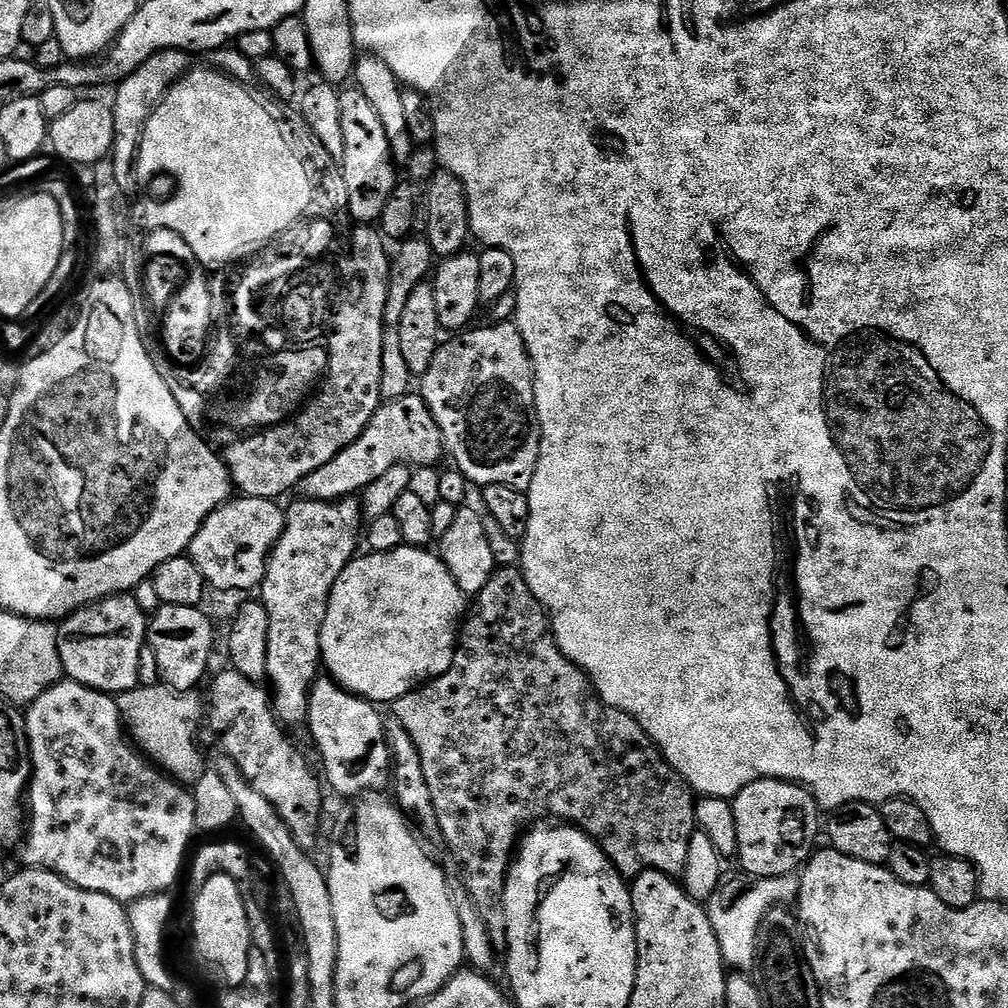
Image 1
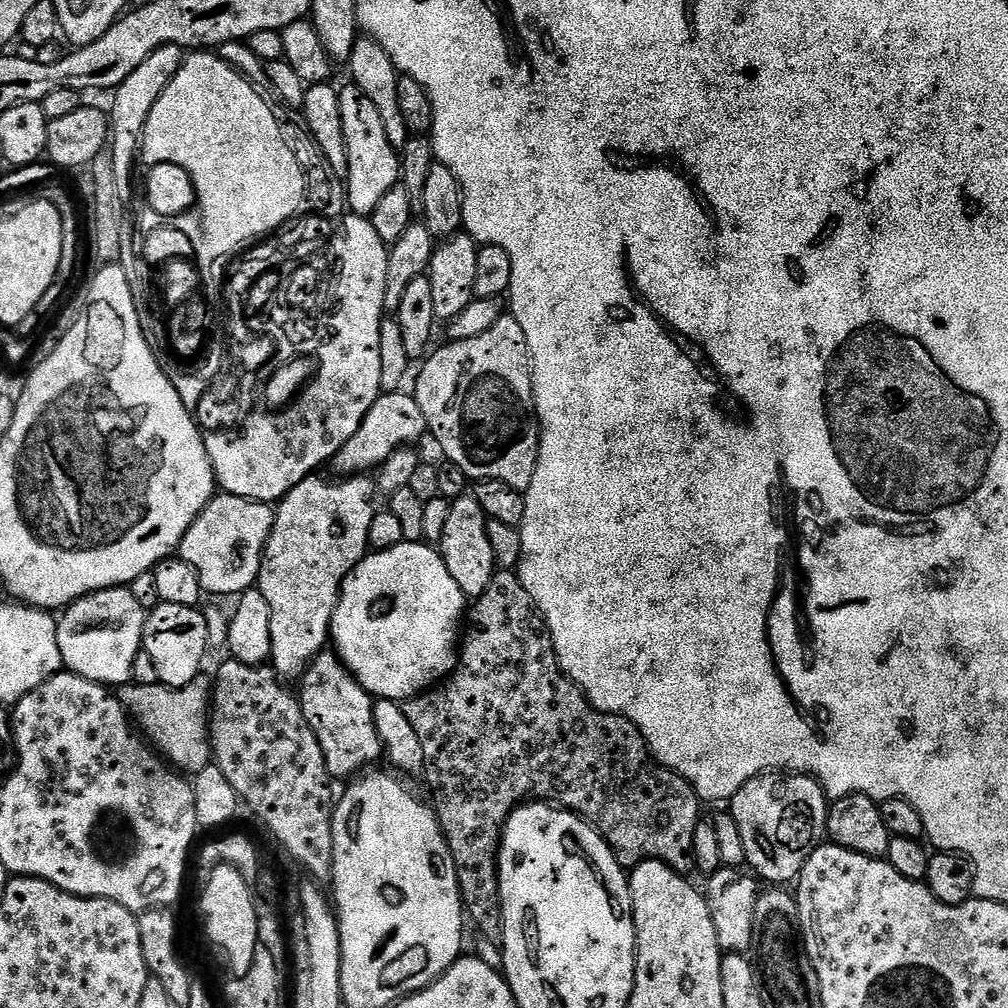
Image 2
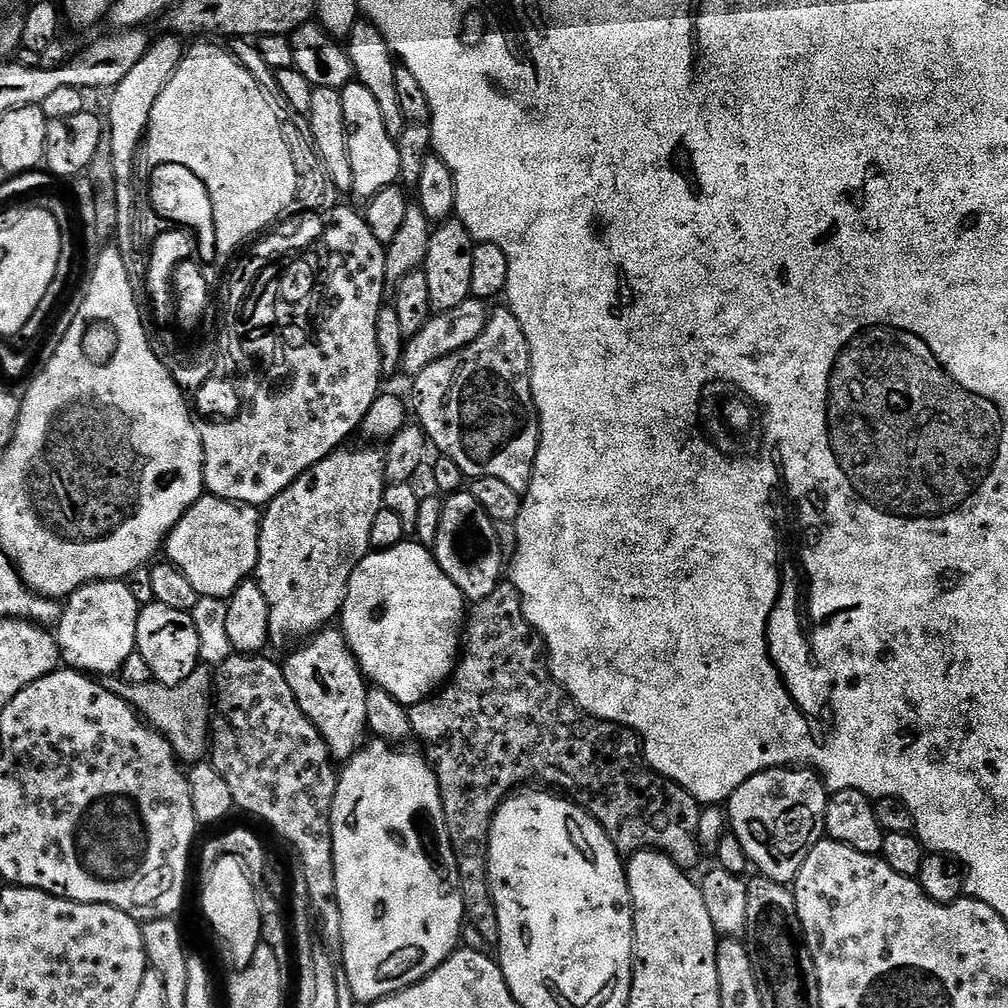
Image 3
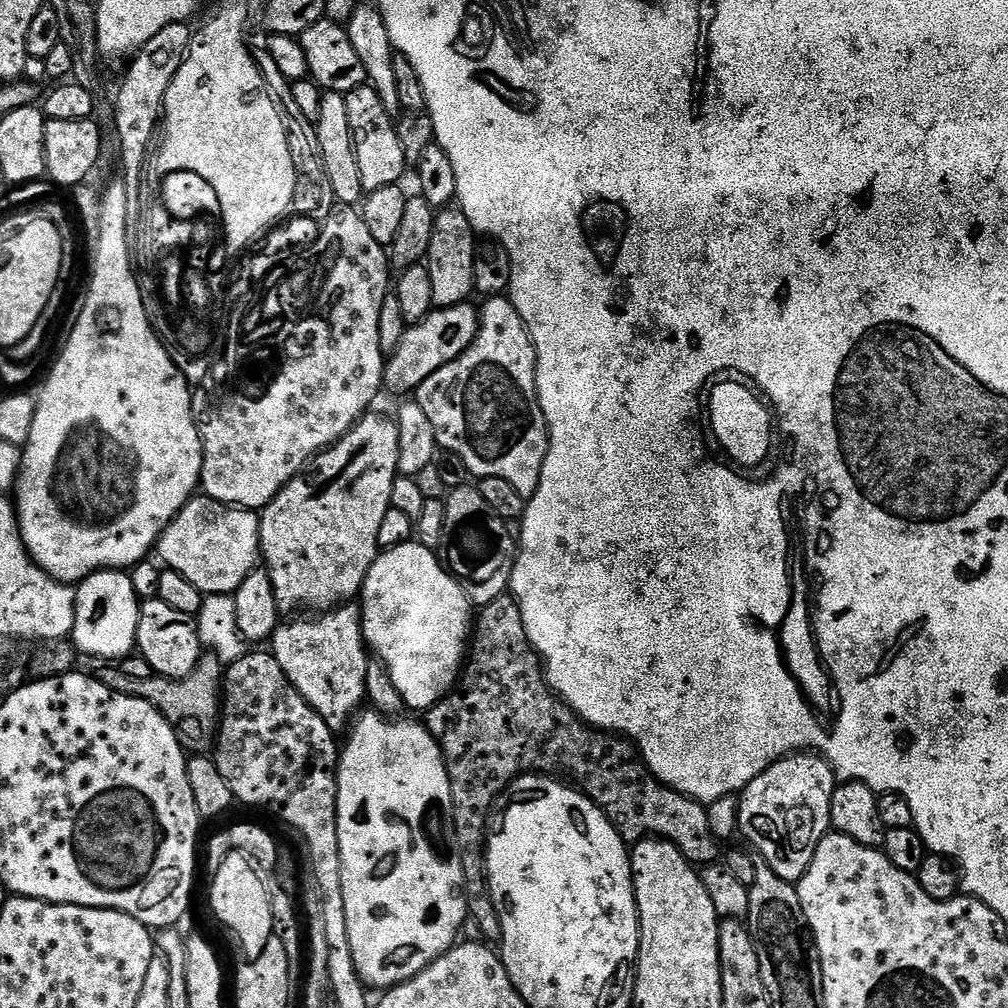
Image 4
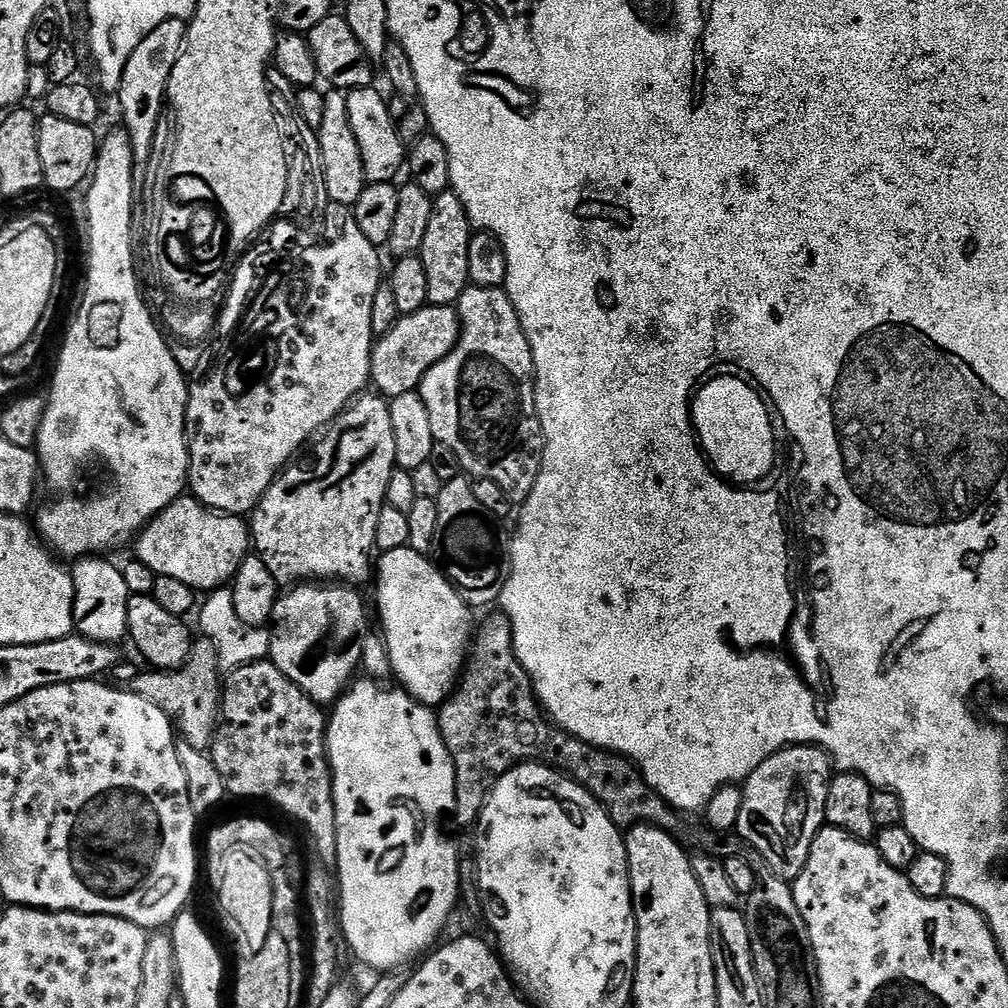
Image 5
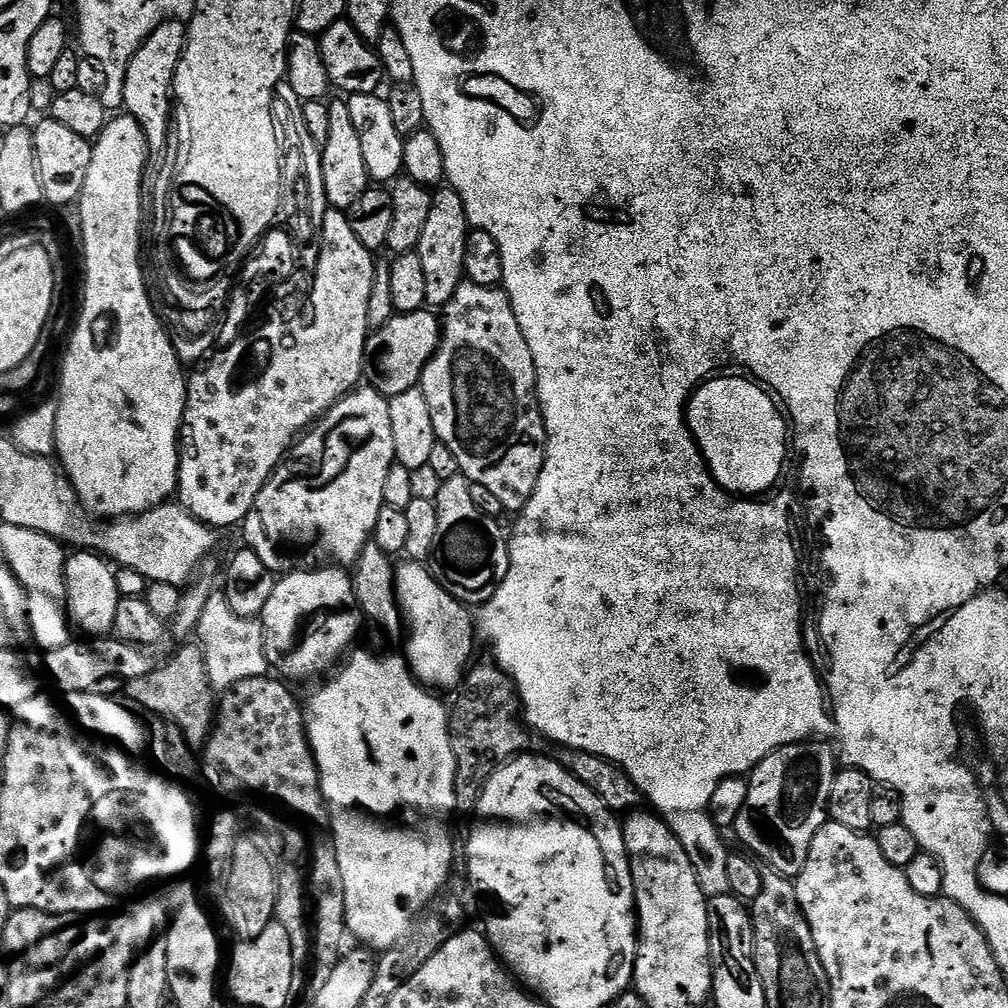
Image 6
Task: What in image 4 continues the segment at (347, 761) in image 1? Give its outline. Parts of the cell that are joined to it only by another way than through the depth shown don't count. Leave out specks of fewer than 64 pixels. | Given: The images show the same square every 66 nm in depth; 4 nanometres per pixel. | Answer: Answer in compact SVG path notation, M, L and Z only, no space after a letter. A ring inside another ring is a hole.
M348 602L343 606L309 616L312 616L309 620L293 619L296 620L293 624L281 623L271 638L270 651L278 666L282 666L286 678L290 678L294 690L298 690L302 698L306 698L309 706L324 719L326 726L340 734L349 727L350 721L357 715L356 707L360 703L363 705L366 700L366 670L370 652L365 645L364 633L360 627L360 609L355 603Z

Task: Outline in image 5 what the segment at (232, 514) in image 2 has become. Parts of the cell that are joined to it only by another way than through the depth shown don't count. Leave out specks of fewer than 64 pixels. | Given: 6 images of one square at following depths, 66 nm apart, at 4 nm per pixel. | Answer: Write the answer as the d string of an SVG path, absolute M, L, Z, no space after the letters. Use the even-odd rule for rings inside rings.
M185 494L166 510L162 510L139 536L135 537L135 559L140 560L157 576L178 578L178 582L186 582L193 590L211 590L225 587L242 566L244 557L250 552L250 528L241 517L230 516L227 512L215 512L206 507L201 500L191 494Z

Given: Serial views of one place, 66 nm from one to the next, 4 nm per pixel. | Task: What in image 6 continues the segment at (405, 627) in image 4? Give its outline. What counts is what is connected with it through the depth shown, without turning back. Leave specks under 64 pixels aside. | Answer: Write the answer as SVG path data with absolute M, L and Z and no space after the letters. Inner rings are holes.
M403 563L395 565L396 602L408 623L408 666L413 676L429 689L459 689L470 668L468 659L472 656L472 647L478 644L473 613L456 600L435 575L432 577L423 563Z

